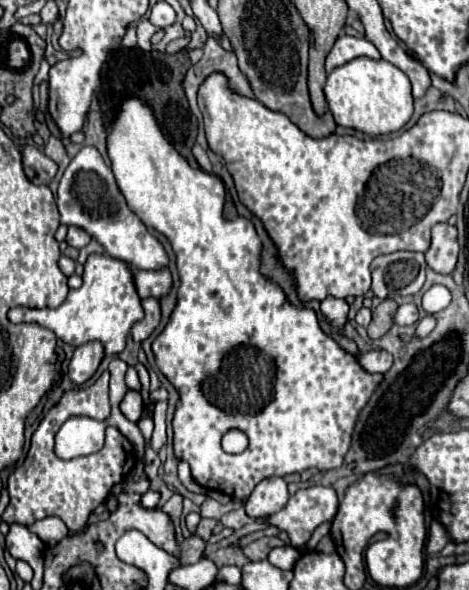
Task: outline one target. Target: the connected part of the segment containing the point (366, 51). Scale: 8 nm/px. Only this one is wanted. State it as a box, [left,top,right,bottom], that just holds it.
[326,35,380,73]

